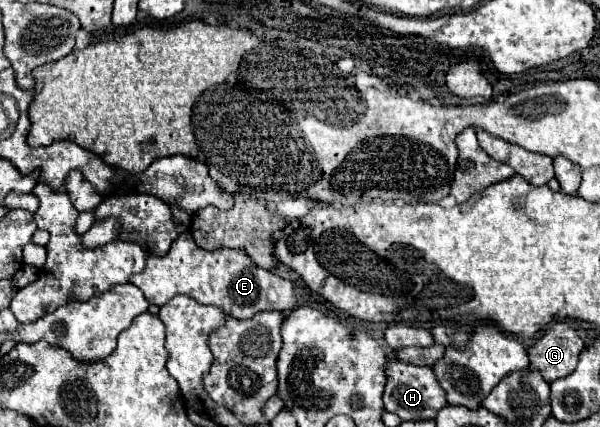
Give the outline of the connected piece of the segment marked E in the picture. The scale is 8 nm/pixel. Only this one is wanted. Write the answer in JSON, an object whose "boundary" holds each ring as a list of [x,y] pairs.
{"boundary":[[[179,234],[165,256],[147,256],[145,270],[131,274],[129,282],[145,294],[149,304],[163,306],[177,294],[185,294],[195,298],[199,304],[219,306],[225,314],[237,320],[247,320],[261,310],[289,312],[297,306],[291,280],[255,266],[255,262],[251,262],[251,258],[241,250],[203,250],[195,244],[191,234]]]}

